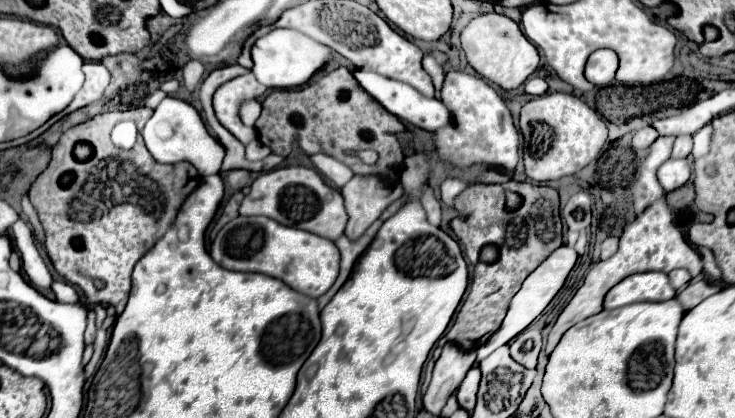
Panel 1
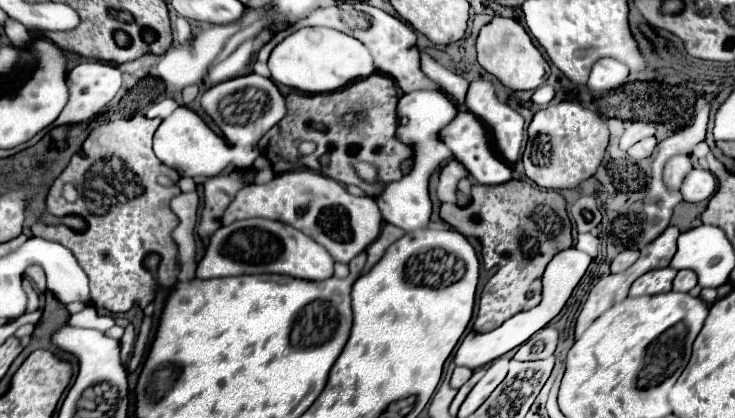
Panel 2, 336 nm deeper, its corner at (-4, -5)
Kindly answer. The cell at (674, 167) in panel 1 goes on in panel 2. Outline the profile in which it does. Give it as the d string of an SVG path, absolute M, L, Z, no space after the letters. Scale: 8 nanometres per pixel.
M692 169L686 175L686 179L682 181L680 193L682 193L684 201L698 203L698 201L710 199L714 189L716 189L716 179L708 169Z

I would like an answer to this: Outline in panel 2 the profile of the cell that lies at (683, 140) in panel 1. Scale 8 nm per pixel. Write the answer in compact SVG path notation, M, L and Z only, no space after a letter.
M688 155L672 157L664 167L664 183L670 189L680 189L682 179L690 173L690 169L692 169L692 161L690 161Z

